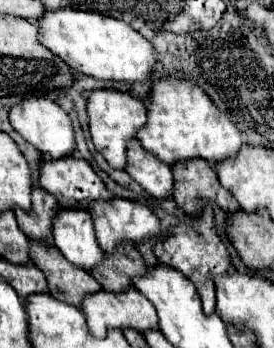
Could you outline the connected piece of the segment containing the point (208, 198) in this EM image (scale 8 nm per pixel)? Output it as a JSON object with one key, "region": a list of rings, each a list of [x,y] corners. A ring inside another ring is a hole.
{"region":[[[186,160],[172,166],[174,172],[174,200],[188,214],[196,216],[206,204],[218,204],[228,216],[234,216],[240,206],[226,188],[220,186],[212,164],[206,160]]]}

